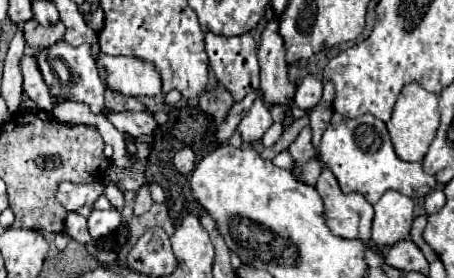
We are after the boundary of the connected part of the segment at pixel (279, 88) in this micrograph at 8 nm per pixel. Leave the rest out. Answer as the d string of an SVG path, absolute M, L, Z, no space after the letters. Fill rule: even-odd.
M277 19L267 21L261 33L261 43L257 47L257 59L261 67L261 91L265 103L287 103L291 107L295 87L287 77L285 43L279 33Z

